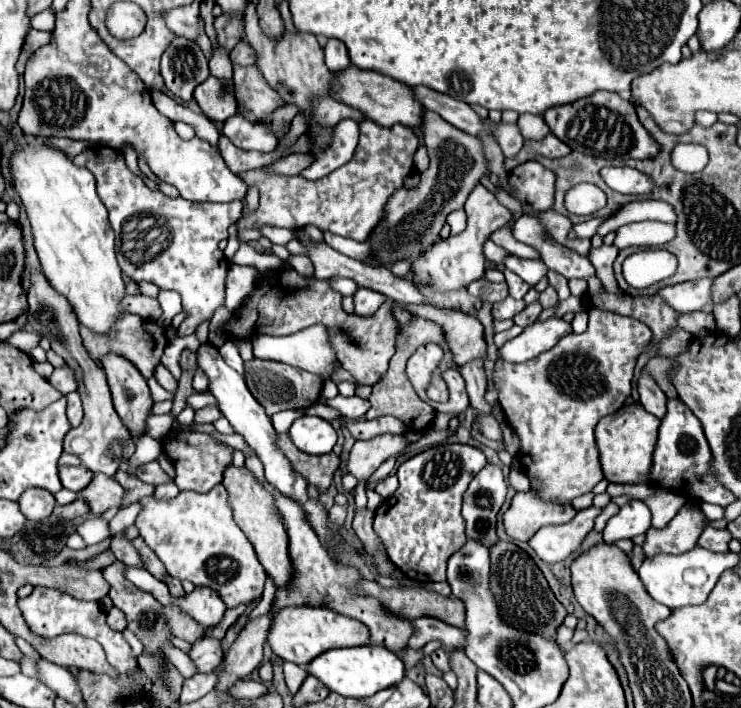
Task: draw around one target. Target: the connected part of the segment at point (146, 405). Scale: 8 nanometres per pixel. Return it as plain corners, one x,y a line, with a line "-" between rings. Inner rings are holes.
105,356
103,370
113,394
113,406
125,428
137,440
147,432
147,418
151,416
153,408
149,386
139,370
121,356

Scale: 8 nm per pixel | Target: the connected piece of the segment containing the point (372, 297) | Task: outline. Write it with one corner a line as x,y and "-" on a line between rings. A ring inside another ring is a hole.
359,288
353,298
355,298
355,314
359,314
363,318
375,314
377,308
385,302
385,298
379,292
371,292
367,288

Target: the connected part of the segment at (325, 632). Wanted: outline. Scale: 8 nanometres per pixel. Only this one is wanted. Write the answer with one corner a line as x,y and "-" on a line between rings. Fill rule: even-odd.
285,606
273,614
267,644
271,650
285,662
293,662
299,666
307,666
313,658
333,648
347,646
363,646
369,644
369,628
359,620
337,614
329,608
313,608
313,606

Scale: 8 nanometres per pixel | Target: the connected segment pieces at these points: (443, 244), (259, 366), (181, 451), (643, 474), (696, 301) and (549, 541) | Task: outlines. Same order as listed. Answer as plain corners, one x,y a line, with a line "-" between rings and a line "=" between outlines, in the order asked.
481,184
471,190
465,202
465,212
467,212
467,228
457,236
439,240
437,244
433,244
429,252
425,252
421,258
415,258
409,274
405,276
407,280
411,280
415,286
429,284
437,292
457,292
467,284
471,284
473,280
483,278
485,262
487,262
483,256
483,244
491,236
491,232
509,224
511,212
505,206
501,206
497,198
=
253,358
251,362
245,364
245,382
261,406
267,406
273,410
281,410
281,406
287,406
291,410
291,408
307,408
313,402
317,402
325,378
283,362
=
183,432
175,434
165,442
165,454
173,460
177,476
175,484
179,490
195,490
195,492
207,492
213,486
221,484
223,470
231,464
231,448
213,440
209,434
199,432
=
641,404
623,406
619,412
603,417
598,422
595,428
595,438
601,470
607,482
617,482
617,484
647,482
659,424
661,424
659,418
649,414
=
703,278
695,282
667,286
659,290
659,294
665,298
667,304
671,304
671,308
675,308
681,314
689,314
689,312
699,312
703,308
711,308
713,304
711,286
713,278
=
591,506
579,510
577,516
567,524
551,524
541,528
531,540
529,546
537,552
537,556
547,564
557,564
571,554
581,550
585,536
593,530
595,516
599,516
601,508

